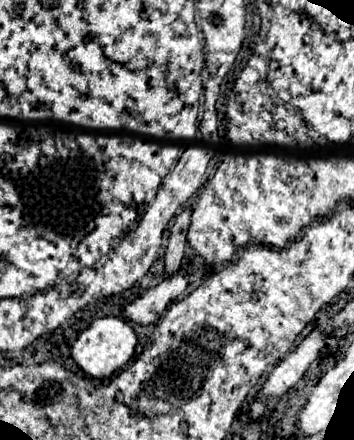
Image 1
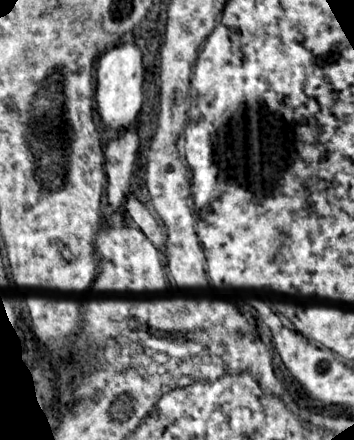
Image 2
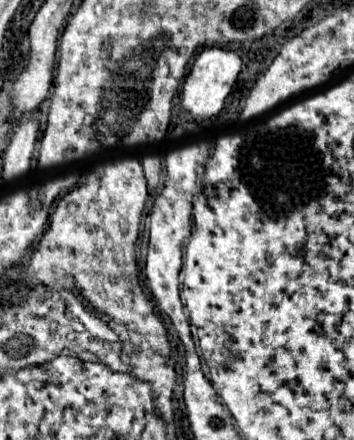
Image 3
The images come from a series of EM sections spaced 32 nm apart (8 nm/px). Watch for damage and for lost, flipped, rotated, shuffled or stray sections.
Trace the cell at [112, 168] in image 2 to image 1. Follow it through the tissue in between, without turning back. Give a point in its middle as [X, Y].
[154, 302]

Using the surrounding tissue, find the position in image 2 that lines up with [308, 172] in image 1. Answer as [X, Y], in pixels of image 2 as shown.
[116, 316]

